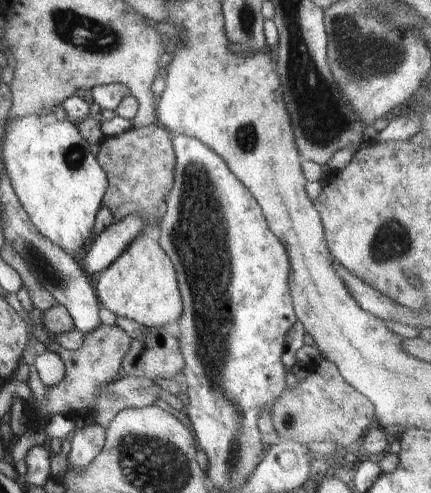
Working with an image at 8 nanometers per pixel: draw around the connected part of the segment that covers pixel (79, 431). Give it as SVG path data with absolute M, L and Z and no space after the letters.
M93 423L84 426L84 428L76 428L69 436L69 439L71 441L71 452L67 455L68 468L72 467L76 472L78 469L86 468L89 462L92 462L92 459L96 458L96 455L102 450L105 443L105 429L99 424Z

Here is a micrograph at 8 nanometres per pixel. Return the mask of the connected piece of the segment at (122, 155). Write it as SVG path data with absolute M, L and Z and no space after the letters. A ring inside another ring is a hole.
M159 123L146 127L130 128L113 137L103 137L96 158L106 173L108 188L102 204L109 208L117 221L128 215L142 215L148 226L158 226L158 204L165 200L173 185L175 171L175 152L172 134ZM132 146L132 180L130 180L130 162L128 148Z

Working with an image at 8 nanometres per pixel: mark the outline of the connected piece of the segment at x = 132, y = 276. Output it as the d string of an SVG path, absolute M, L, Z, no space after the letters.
M142 234L106 269L93 278L100 304L116 316L125 316L149 328L179 322L183 300L178 290L174 266L158 242Z

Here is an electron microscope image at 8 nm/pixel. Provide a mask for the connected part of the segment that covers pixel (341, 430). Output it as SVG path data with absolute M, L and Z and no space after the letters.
M325 359L320 364L309 366L308 378L304 381L299 381L299 384L292 389L285 389L283 395L276 401L271 412L271 419L274 430L277 434L277 442L292 441L307 445L309 442L318 441L324 443L342 444L346 447L352 442L361 442L366 432L374 426L378 426L377 418L375 417L374 405L358 390L352 388L350 384L342 378L342 375L337 370L337 366Z

